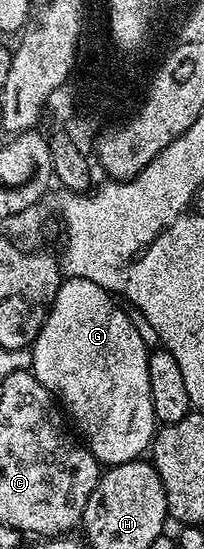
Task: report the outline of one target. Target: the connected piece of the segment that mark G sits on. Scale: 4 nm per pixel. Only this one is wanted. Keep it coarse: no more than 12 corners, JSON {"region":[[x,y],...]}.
{"region":[[66,277],[34,376],[99,464],[156,434],[150,351],[96,281]]}

